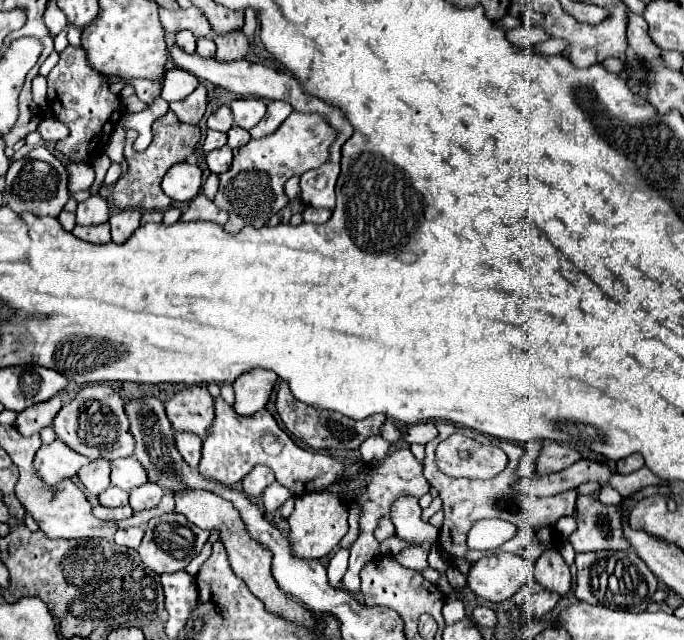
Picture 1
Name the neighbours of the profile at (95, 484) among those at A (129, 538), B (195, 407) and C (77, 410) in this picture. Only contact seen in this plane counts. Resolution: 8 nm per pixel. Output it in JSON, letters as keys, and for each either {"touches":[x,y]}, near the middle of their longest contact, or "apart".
{"A":"apart","B":"apart","C":{"touches":[103,458]}}

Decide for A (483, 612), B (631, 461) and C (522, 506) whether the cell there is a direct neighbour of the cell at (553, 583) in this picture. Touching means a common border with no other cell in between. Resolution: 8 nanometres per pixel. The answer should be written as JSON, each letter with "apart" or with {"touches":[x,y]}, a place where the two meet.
{"A":"apart","B":"apart","C":{"touches":[543,551]}}

